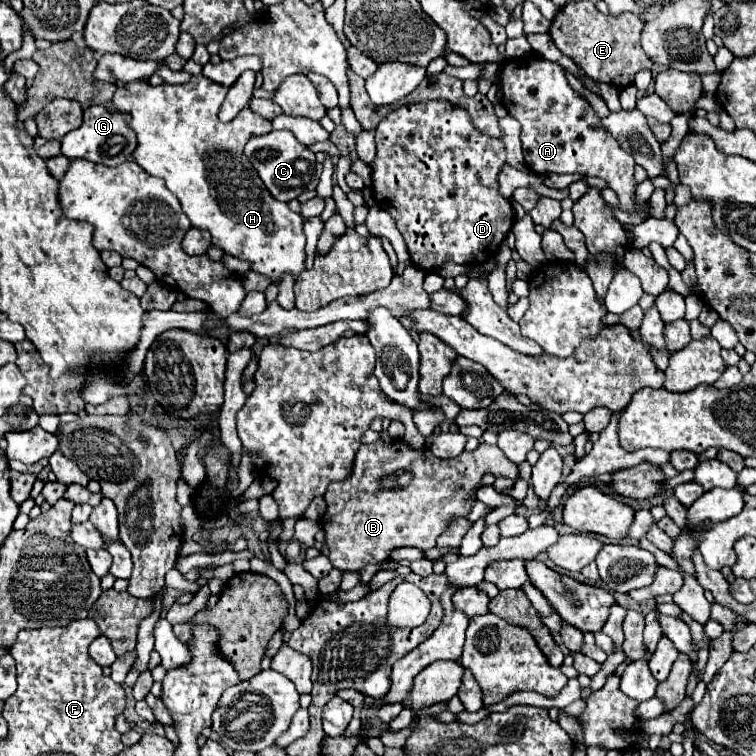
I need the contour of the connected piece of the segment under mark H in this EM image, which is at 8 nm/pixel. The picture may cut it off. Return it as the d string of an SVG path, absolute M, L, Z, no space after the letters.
M193 76L187 84L161 84L151 86L149 82L129 82L115 92L115 106L131 114L131 128L137 132L137 150L133 154L135 162L145 168L151 176L165 180L169 192L177 196L183 212L191 220L193 228L203 228L211 234L211 246L221 248L225 254L249 262L251 270L267 276L273 284L279 284L285 274L293 274L295 280L305 270L305 234L303 218L289 210L285 202L275 200L263 182L259 180L255 168L245 158L243 148L251 136L271 132L271 122L243 108L239 116L231 122L221 122L217 118L219 106L227 94L227 88L205 78Z

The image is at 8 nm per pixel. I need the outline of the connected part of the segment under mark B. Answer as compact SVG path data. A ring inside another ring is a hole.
M379 438L371 444L361 444L351 478L343 482L335 482L327 488L327 512L321 518L325 530L325 542L329 548L329 560L339 570L361 570L365 564L377 564L389 558L393 548L413 546L419 550L435 548L437 538L443 530L457 518L467 518L471 506L477 502L477 490L483 486L481 480L485 474L493 474L493 478L519 480L519 468L507 460L507 456L499 450L499 446L479 444L473 452L461 452L453 460L441 460L433 456L433 452L423 446L419 450L411 448L405 440L385 442Z

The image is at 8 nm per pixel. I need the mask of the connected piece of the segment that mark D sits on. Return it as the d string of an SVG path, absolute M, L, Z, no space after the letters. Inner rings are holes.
M427 100L427 102L417 102L417 104L405 104L397 110L393 110L387 118L381 120L381 124L375 128L375 142L377 142L377 156L371 164L371 180L373 180L373 200L375 204L385 210L391 218L395 218L397 228L401 232L401 236L405 238L407 244L407 252L411 256L411 262L425 270L425 272L439 272L439 268L443 268L445 262L455 262L455 264L469 264L469 266L481 266L487 260L495 258L495 254L499 252L499 246L503 244L507 232L511 230L513 222L515 222L515 212L511 208L511 202L505 200L499 190L497 190L497 174L501 170L501 166L505 164L505 146L499 138L487 136L483 132L479 132L471 122L469 116L463 108L455 108L449 102L443 100Z

